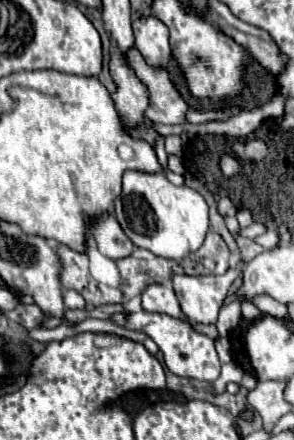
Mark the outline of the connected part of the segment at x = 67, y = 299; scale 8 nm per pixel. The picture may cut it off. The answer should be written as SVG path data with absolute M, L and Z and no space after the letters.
M66 289L62 295L64 295L64 305L66 305L66 309L86 309L86 301L84 301L82 295L78 295L76 291Z

